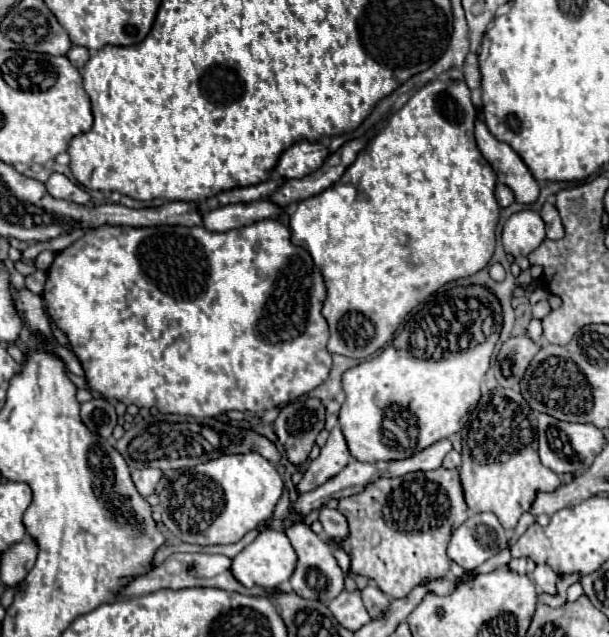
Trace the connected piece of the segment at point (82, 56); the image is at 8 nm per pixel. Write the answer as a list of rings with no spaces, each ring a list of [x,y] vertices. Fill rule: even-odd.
[[[71,47],[67,53],[67,59],[73,63],[73,67],[81,69],[89,61],[89,51],[85,47]]]

